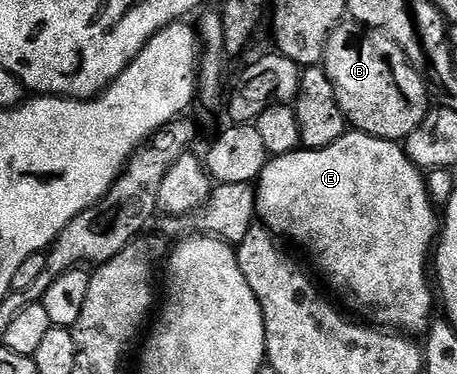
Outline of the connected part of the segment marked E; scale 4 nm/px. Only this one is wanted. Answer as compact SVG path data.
M348 131L336 143L332 143L323 149L297 148L293 153L271 157L266 162L264 171L258 176L256 182L257 190L257 220L265 228L274 234L275 238L287 237L294 245L299 245L308 256L314 260L316 268L322 272L322 277L351 305L362 313L367 313L369 320L379 327L389 327L395 331L405 331L410 335L418 335L427 328L431 320L430 308L436 305L436 293L432 288L432 281L426 278L426 260L431 260L432 250L436 245L436 238L440 233L440 213L436 208L436 202L430 196L427 178L423 170L412 164L408 159L405 148L399 142L385 141L379 137L373 137L367 133Z

